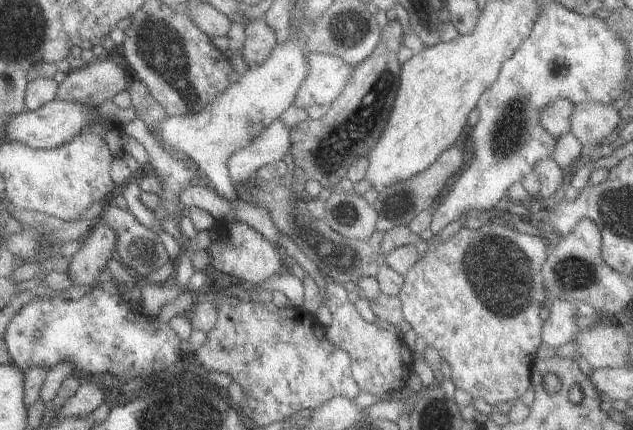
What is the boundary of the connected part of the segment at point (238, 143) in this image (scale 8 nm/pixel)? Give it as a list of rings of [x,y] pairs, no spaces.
[[[297,31],[289,34],[285,43],[277,42],[271,55],[254,68],[249,68],[238,81],[215,97],[205,109],[194,115],[167,116],[157,121],[151,131],[155,139],[165,147],[185,153],[196,164],[200,173],[207,177],[209,186],[225,199],[237,198],[236,185],[231,179],[227,161],[234,153],[247,147],[263,133],[295,101],[301,83],[309,73],[307,56],[303,53],[303,41]]]

